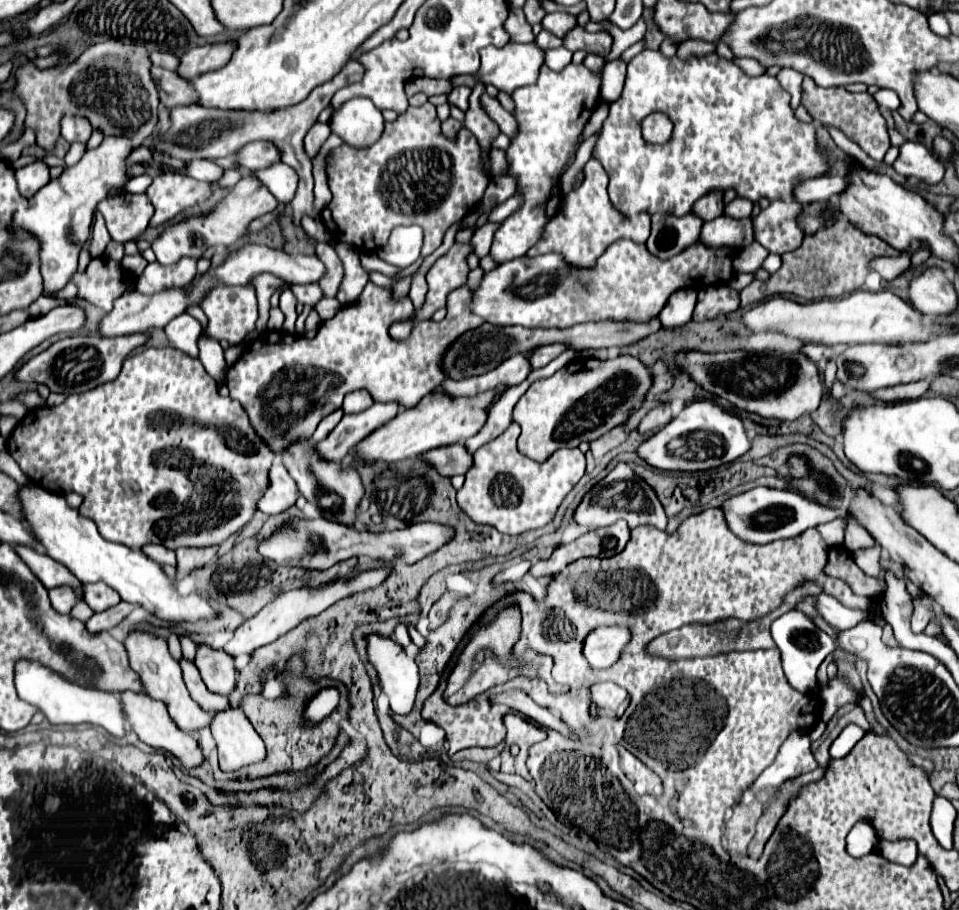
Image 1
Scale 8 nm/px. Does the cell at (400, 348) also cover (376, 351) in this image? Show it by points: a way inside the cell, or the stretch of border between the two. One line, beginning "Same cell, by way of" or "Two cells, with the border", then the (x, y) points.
Same cell, by way of (400, 353), (374, 367)

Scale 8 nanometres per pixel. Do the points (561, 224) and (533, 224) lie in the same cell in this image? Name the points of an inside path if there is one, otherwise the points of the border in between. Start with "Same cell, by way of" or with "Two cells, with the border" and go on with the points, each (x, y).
Two cells, with the border (527, 254), (527, 251), (530, 251), (531, 247), (534, 247), (535, 243), (539, 242), (543, 227), (546, 227), (546, 224), (557, 214)

